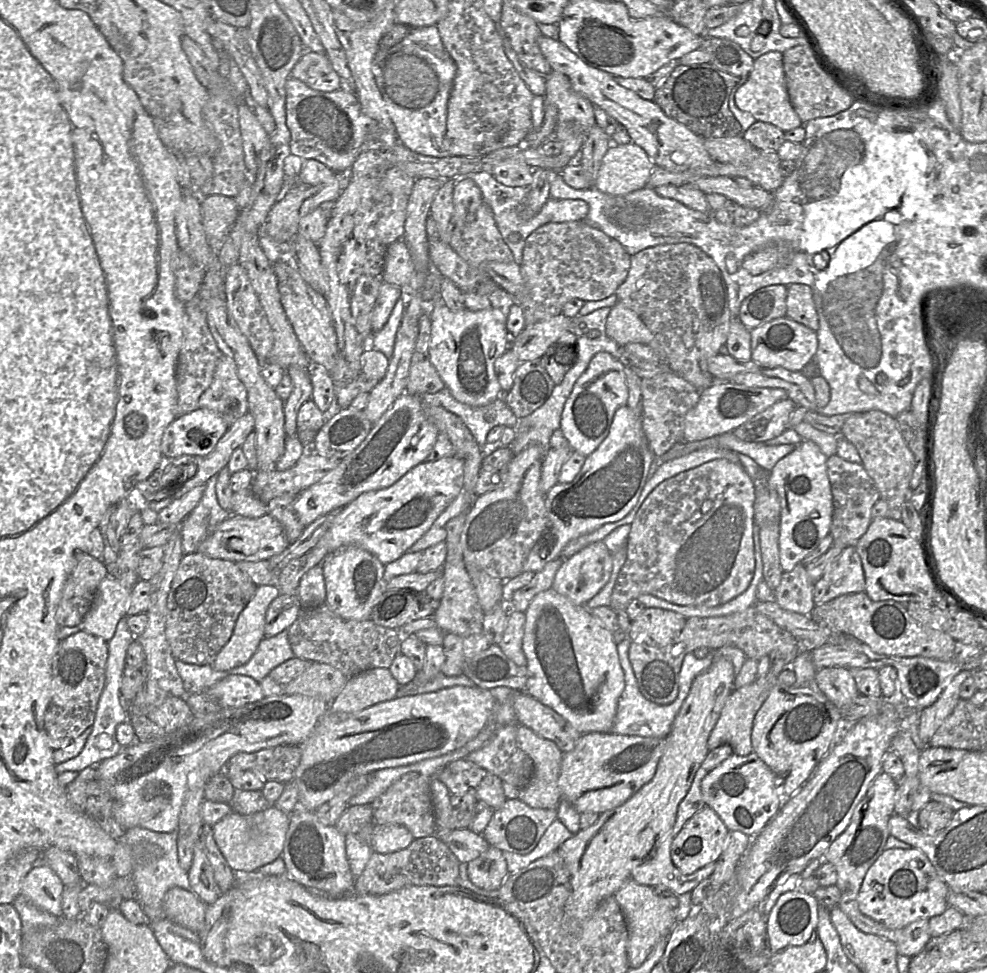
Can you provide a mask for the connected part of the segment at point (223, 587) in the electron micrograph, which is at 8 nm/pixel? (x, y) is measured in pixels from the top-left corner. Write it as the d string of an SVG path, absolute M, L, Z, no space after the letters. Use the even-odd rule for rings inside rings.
M195 552L185 555L173 578L166 605L166 639L176 660L210 665L228 643L238 616L257 586L231 561Z

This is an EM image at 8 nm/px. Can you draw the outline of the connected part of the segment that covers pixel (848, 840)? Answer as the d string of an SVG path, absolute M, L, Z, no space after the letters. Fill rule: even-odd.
M882 771L856 806L845 831L830 846L824 857L824 861L833 864L837 872L836 886L841 892L838 907L860 931L882 937L895 944L901 939L902 929L889 929L862 914L858 907L857 897L866 872L885 850L885 844L890 835L888 821L894 814L897 788L898 783Z

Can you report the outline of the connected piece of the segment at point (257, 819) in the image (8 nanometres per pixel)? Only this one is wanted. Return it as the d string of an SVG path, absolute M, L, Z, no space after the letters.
M271 806L251 815L232 811L213 825L213 832L222 855L239 875L254 872L281 857L288 826L289 814Z

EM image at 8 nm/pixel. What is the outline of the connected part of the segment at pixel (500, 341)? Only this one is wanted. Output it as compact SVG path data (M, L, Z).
M434 304L429 318L429 358L452 396L459 402L474 407L486 406L500 397L503 392L494 371L494 362L509 349L510 334L505 323L498 321L491 310L451 310L445 304Z

